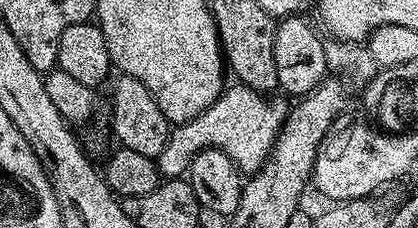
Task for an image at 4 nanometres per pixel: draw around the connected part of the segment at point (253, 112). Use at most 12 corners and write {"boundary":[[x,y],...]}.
{"boundary":[[228,86],[197,117],[172,126],[157,160],[186,176],[210,147],[243,173],[267,164],[288,104]]}

